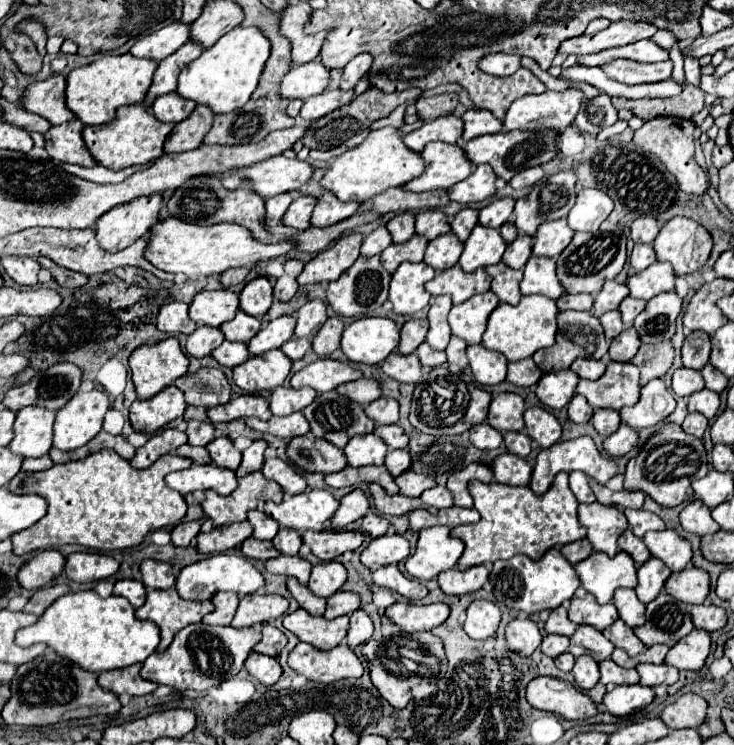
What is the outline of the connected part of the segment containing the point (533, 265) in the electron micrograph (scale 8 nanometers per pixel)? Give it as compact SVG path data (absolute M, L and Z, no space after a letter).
M530 257L524 267L524 279L520 283L522 295L540 293L550 299L558 299L564 295L564 287L556 277L556 259L550 257Z

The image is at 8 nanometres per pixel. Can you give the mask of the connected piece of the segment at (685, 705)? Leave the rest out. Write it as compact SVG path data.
M686 693L686 695L680 695L678 701L666 705L660 719L666 723L668 729L686 729L686 727L696 729L700 727L700 723L704 723L706 709L708 705L700 695Z

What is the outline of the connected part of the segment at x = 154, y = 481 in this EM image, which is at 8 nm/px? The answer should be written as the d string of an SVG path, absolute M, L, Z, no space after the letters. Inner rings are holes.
M102 449L102 451L92 453L80 461L54 465L46 471L34 473L34 475L26 475L24 471L20 471L8 483L8 489L12 493L38 493L38 495L42 495L44 499L48 499L48 513L44 515L44 519L40 519L32 527L12 535L14 553L24 555L30 551L40 551L40 549L48 549L48 547L56 547L56 545L66 545L66 543L78 543L78 545L84 545L85 548L96 551L124 550L136 547L144 541L144 537L150 531L156 531L156 529L162 529L168 525L176 525L186 515L184 497L180 493L176 493L174 489L170 489L166 485L164 477L172 471L180 471L180 469L186 469L190 465L192 465L192 459L186 459L180 455L166 455L166 457L160 457L148 469L134 469L116 451ZM26 477L34 477L36 481L28 483Z

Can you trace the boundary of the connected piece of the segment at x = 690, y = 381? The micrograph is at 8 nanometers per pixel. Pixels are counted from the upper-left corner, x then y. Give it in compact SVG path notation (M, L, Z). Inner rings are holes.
M680 367L674 371L672 375L672 391L680 397L688 397L696 391L704 389L704 379L702 379L702 373L696 371L696 369L686 369L686 367Z

